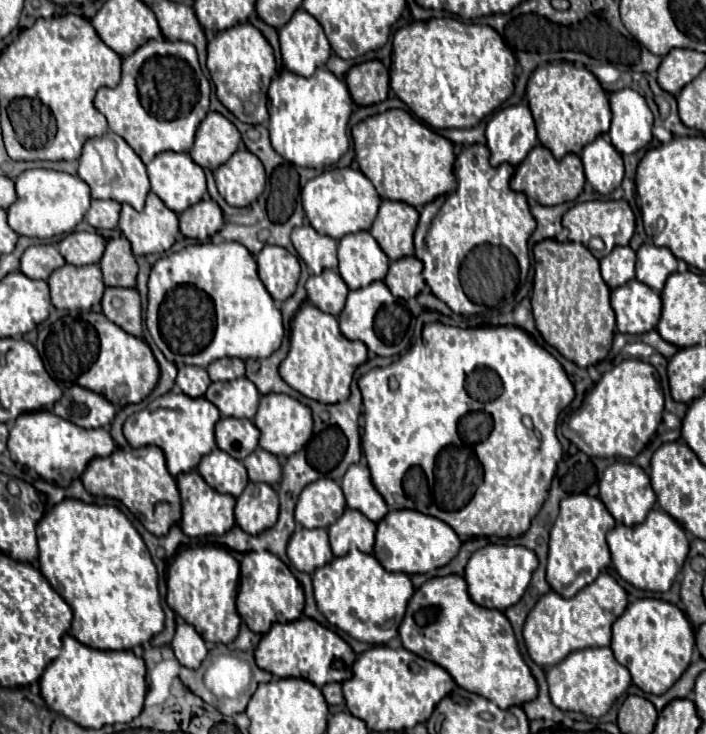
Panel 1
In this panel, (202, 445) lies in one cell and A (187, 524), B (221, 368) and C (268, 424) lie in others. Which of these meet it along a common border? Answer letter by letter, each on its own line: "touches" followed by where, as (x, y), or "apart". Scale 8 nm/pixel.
A: touches (185, 471)
B: apart
C: apart

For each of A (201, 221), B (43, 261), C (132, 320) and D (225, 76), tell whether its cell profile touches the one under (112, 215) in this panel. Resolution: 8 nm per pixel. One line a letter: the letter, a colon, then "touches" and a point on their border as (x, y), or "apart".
A: apart
B: apart
C: apart
D: apart

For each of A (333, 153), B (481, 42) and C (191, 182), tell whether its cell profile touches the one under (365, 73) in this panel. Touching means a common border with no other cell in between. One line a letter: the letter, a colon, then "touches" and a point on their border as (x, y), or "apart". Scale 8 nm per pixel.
A: touches (348, 91)
B: touches (389, 80)
C: apart

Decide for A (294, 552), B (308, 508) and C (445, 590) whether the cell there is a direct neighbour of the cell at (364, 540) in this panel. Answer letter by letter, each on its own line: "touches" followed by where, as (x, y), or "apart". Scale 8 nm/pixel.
A: touches (329, 542)
B: touches (337, 518)
C: apart

